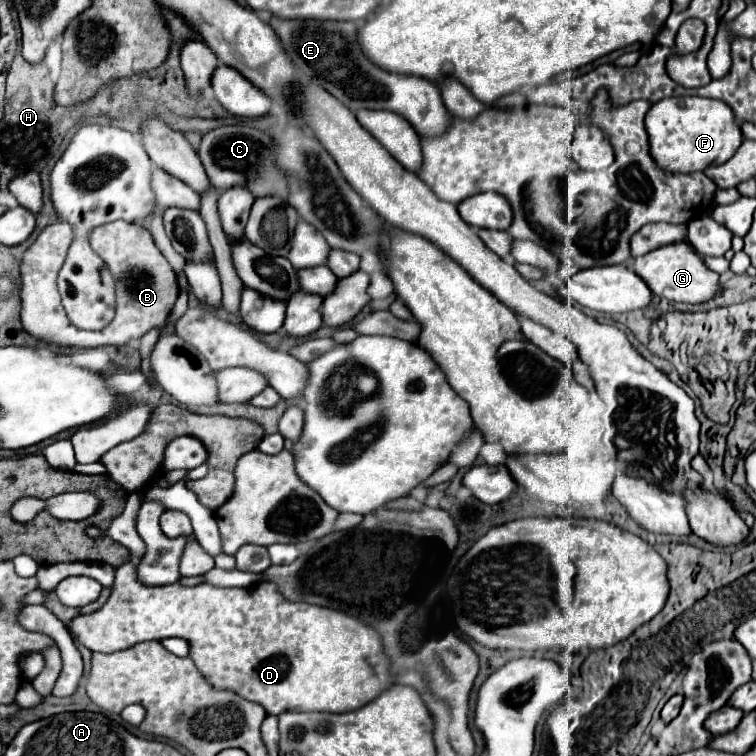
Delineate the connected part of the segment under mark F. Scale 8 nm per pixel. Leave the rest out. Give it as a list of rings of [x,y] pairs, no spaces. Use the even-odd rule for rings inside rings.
[[[682,96],[662,98],[648,110],[644,118],[648,134],[650,156],[666,172],[694,172],[712,164],[724,164],[742,144],[740,126],[734,122],[734,114],[720,100]]]

